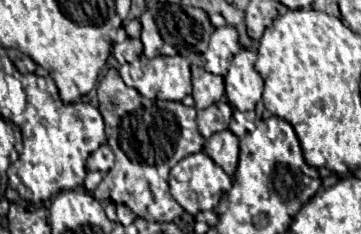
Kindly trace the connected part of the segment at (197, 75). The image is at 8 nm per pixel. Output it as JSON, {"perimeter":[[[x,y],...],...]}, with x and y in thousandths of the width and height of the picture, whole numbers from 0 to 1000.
{"perimeter":[[[554,282],[532,291],[532,359],[537,359],[532,410],[543,427],[543,470],[576,462],[582,444],[620,419],[620,333],[582,316]]]}

